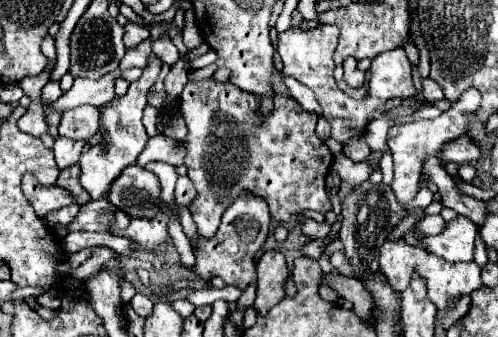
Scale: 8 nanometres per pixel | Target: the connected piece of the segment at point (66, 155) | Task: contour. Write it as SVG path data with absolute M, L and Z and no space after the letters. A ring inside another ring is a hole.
M60 137L56 139L52 151L54 151L54 159L56 159L56 165L58 169L66 169L66 167L72 167L78 163L80 159L80 153L84 149L86 141L74 141L74 139L66 139L66 137Z

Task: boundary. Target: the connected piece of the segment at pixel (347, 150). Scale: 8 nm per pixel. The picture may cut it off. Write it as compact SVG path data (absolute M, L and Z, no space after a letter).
M358 135L356 139L348 141L348 143L344 145L344 155L350 157L352 161L364 161L364 159L368 159L368 155L370 155L370 147L366 145L364 135Z

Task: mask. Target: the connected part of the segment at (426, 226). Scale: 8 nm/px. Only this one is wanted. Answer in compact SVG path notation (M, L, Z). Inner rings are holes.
M428 215L418 223L418 227L424 235L440 235L440 231L444 231L444 223L446 221L442 217L430 217Z

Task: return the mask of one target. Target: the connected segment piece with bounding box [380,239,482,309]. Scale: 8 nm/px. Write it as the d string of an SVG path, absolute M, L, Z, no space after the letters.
M386 239L384 241L384 245L380 247L380 271L386 275L392 289L406 289L410 283L412 271L418 271L428 283L430 301L438 309L448 309L454 303L454 299L458 299L462 295L470 295L474 289L482 287L480 267L474 261L472 263L448 263L432 253L426 253L418 247L406 245L404 239L396 239L396 241Z

